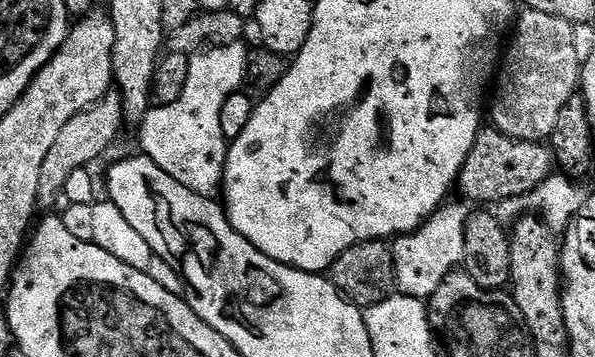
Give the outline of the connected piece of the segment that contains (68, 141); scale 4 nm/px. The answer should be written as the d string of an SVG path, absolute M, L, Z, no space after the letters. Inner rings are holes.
M115 94L104 96L81 114L69 118L69 123L62 128L61 134L57 134L57 139L41 166L41 178L37 181L38 207L47 208L55 199L60 199L65 182L69 182L69 174L73 174L73 170L91 166L91 163L114 142L122 128L125 128L123 103Z

